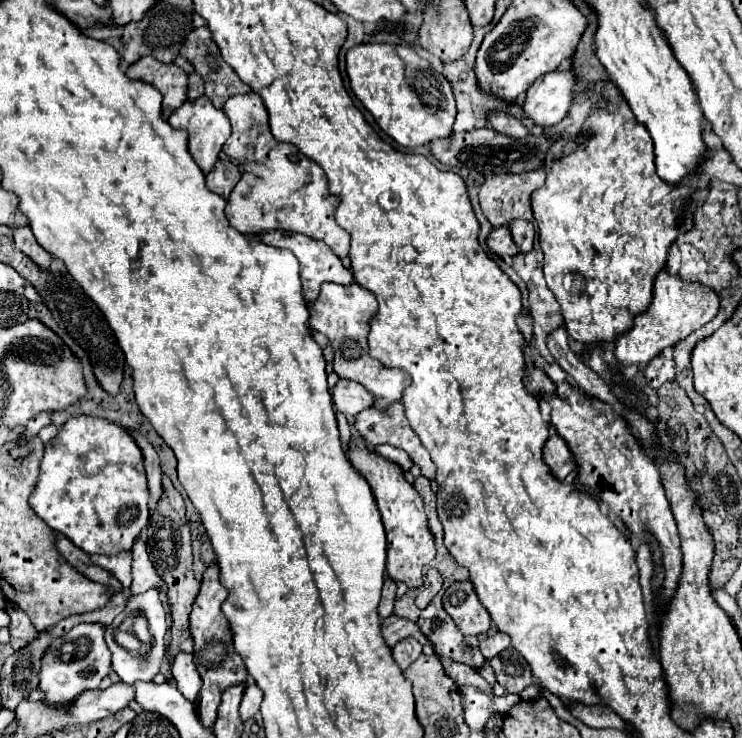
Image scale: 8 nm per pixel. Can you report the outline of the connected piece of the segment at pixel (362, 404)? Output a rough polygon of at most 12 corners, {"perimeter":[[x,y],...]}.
{"perimeter":[[340,378],[332,388],[334,408],[354,416],[374,404],[364,386]]}

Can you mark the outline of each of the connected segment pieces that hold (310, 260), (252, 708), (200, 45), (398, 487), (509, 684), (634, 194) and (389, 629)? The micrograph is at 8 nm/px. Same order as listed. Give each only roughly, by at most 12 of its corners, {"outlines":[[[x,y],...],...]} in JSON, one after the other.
{"outlines":[[[258,234],[260,242],[288,248],[300,262],[308,304],[324,282],[352,284],[342,260],[304,234]],[[252,678],[240,702],[242,722],[254,718],[260,710],[262,692]],[[208,28],[192,30],[180,56],[204,78],[216,108],[250,92],[224,62]],[[364,442],[348,460],[370,484],[388,538],[386,574],[408,590],[436,556],[398,464]],[[512,646],[490,658],[506,692],[534,684],[528,662]],[[606,80],[532,192],[544,276],[588,350],[632,328],[710,186],[656,174]],[[394,614],[382,622],[382,636],[390,648],[402,638],[426,636],[416,623]]]}

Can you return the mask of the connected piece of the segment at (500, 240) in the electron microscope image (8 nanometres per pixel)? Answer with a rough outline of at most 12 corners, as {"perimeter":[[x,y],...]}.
{"perimeter":[[508,226],[494,228],[486,244],[498,256],[516,256]]}

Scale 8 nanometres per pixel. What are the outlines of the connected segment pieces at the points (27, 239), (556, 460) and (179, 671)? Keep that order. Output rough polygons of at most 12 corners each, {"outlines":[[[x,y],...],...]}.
{"outlines":[[[18,228],[14,242],[40,268],[50,268],[52,256],[36,242],[32,230]],[[558,434],[546,440],[542,454],[558,480],[576,466]],[[176,654],[172,674],[178,690],[190,702],[202,680],[192,654]]]}

